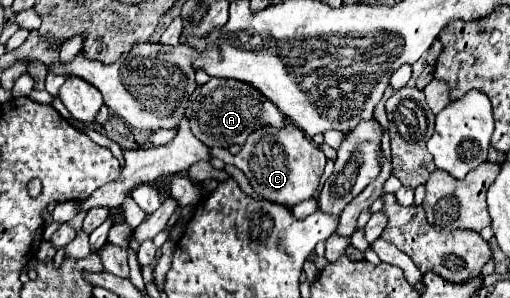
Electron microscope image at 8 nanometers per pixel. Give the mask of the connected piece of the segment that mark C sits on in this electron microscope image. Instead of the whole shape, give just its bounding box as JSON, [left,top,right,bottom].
[218,122,326,208]

